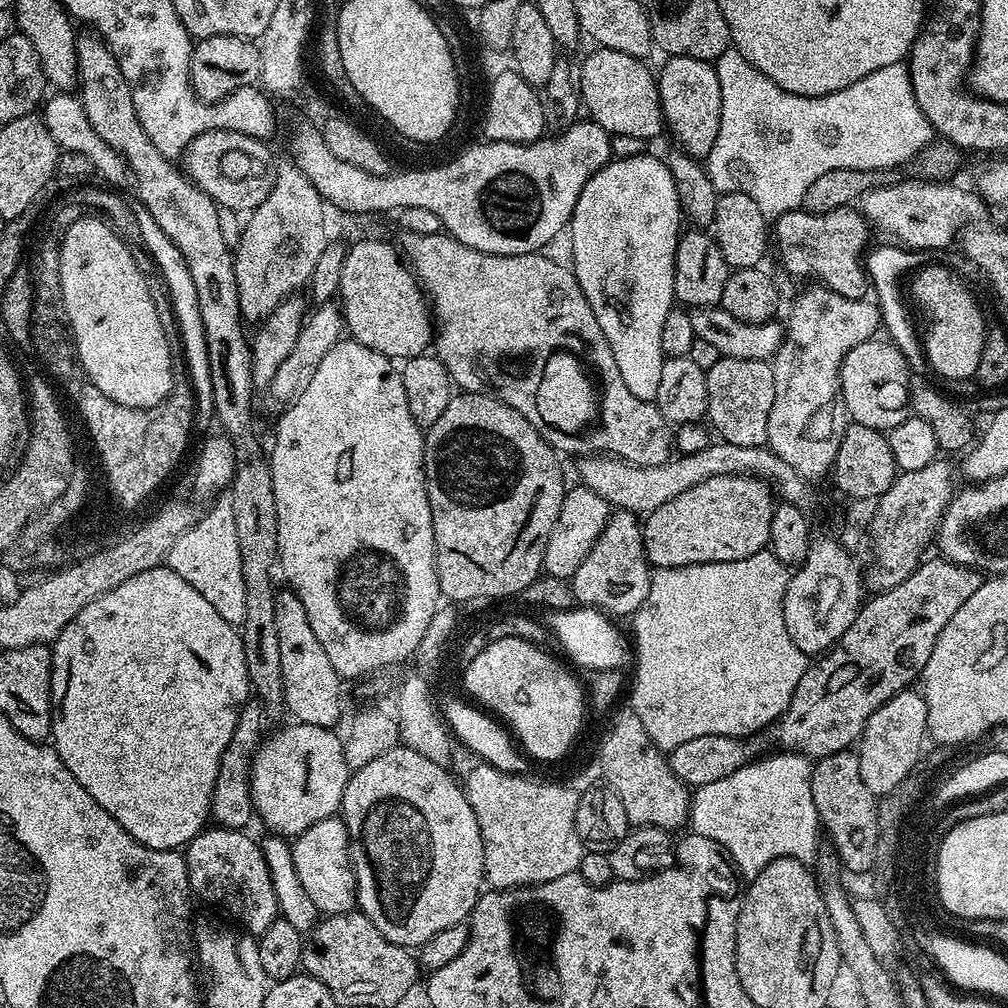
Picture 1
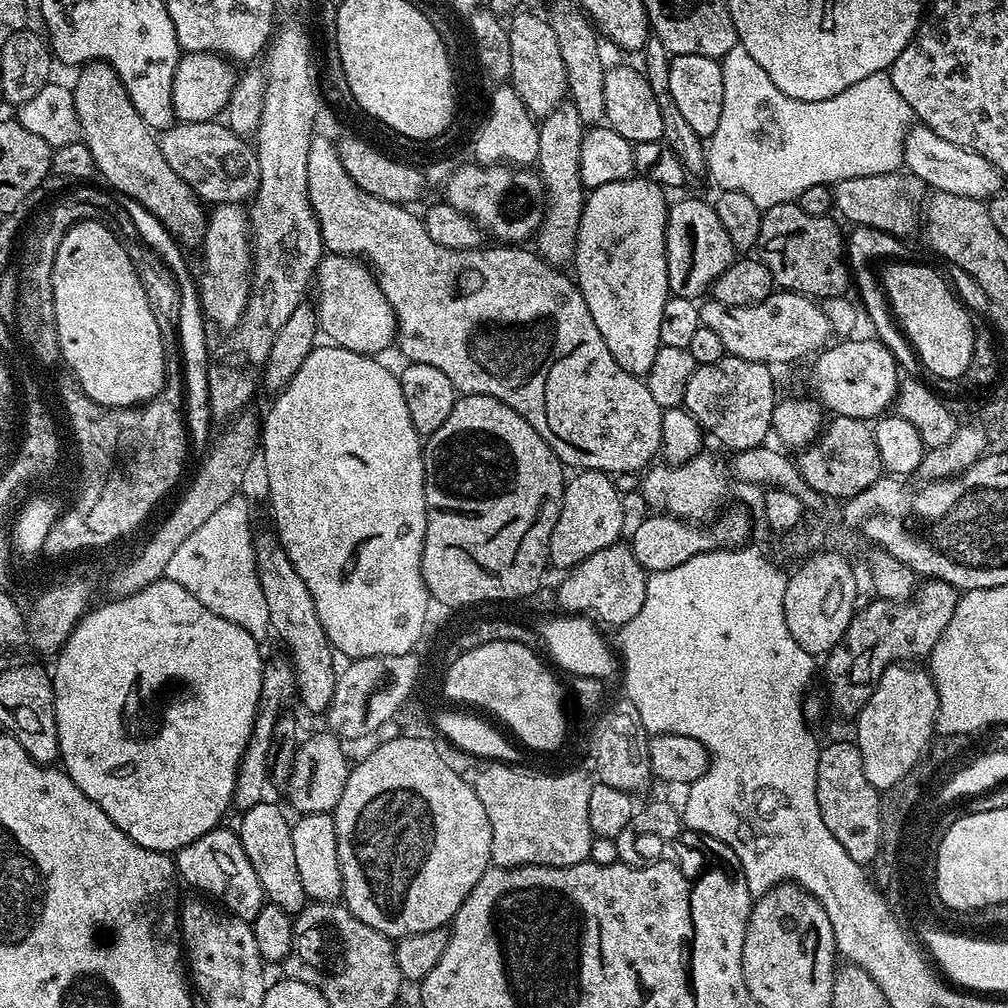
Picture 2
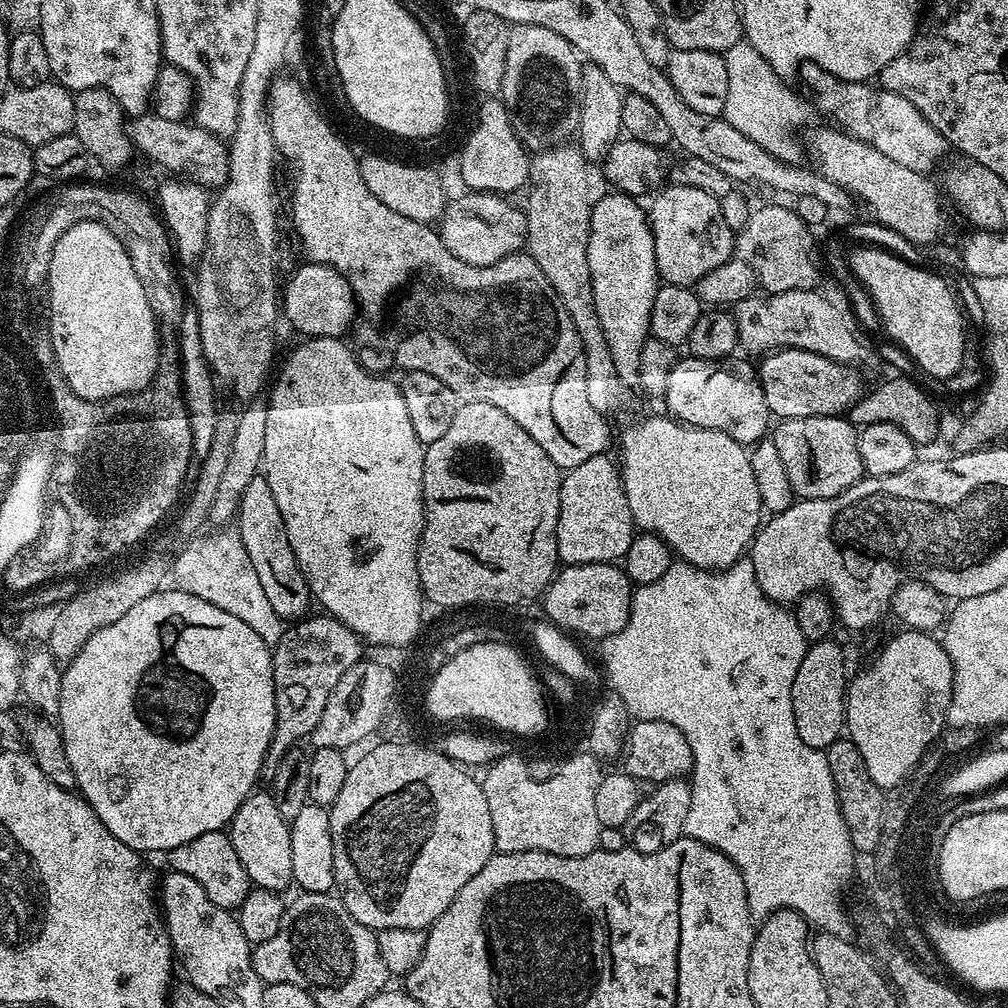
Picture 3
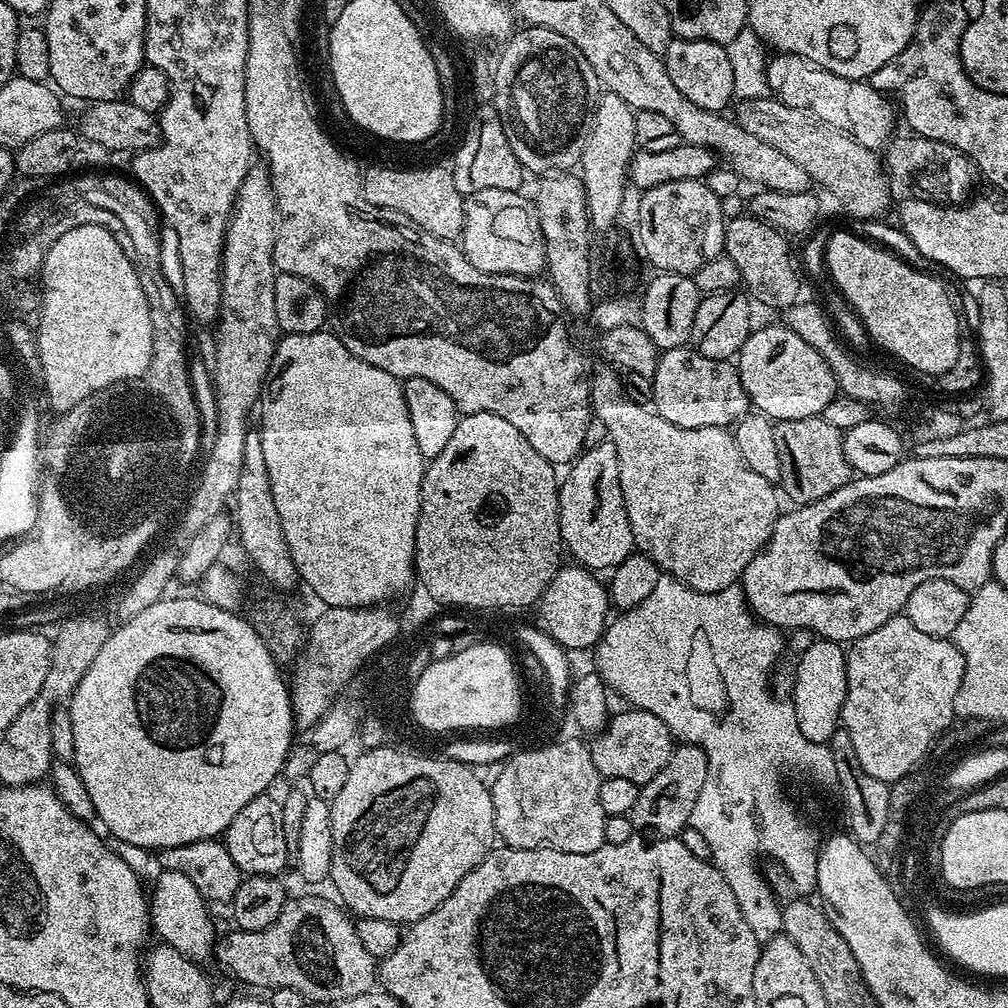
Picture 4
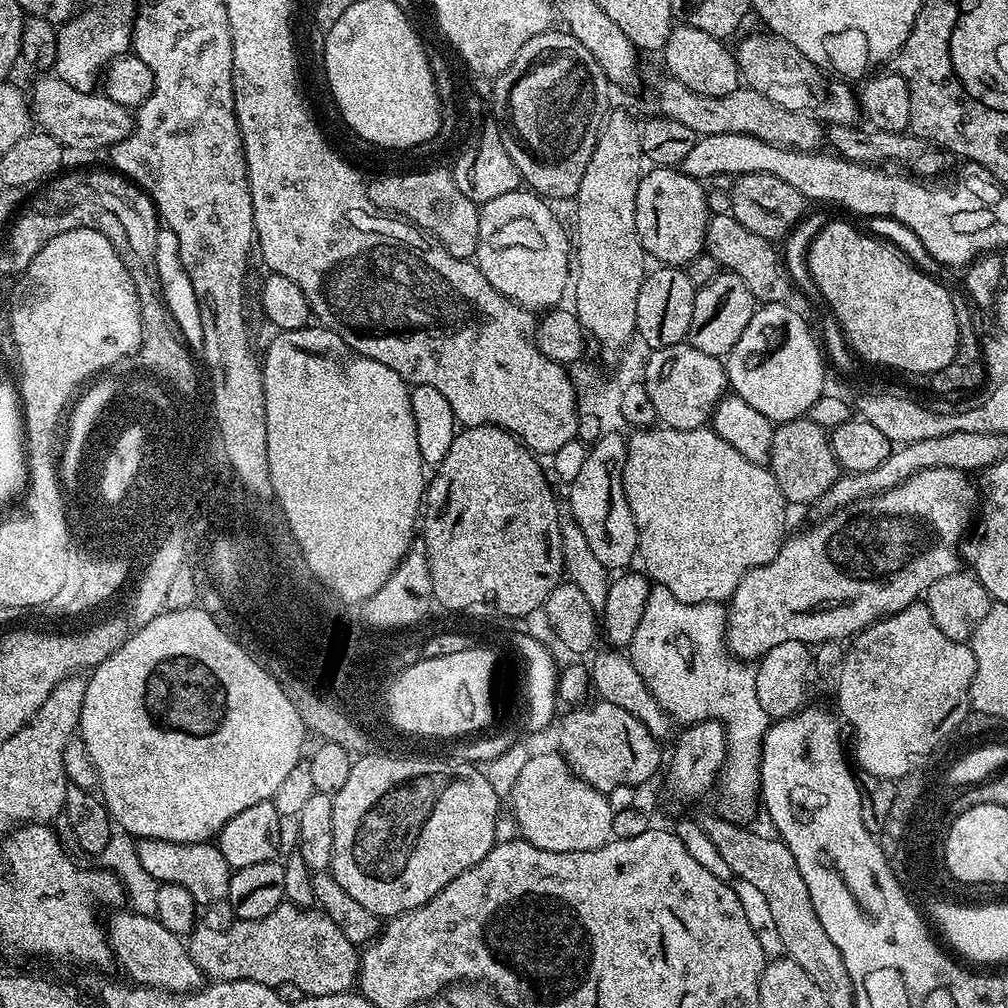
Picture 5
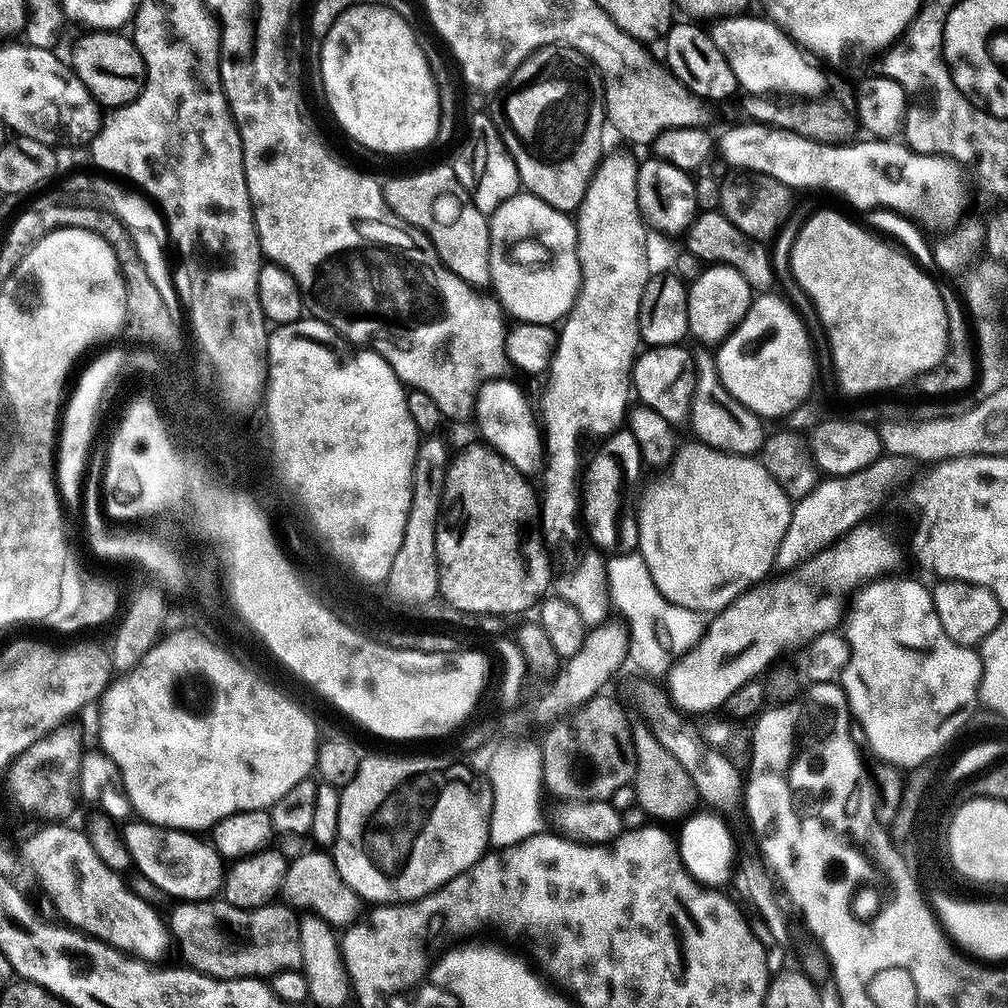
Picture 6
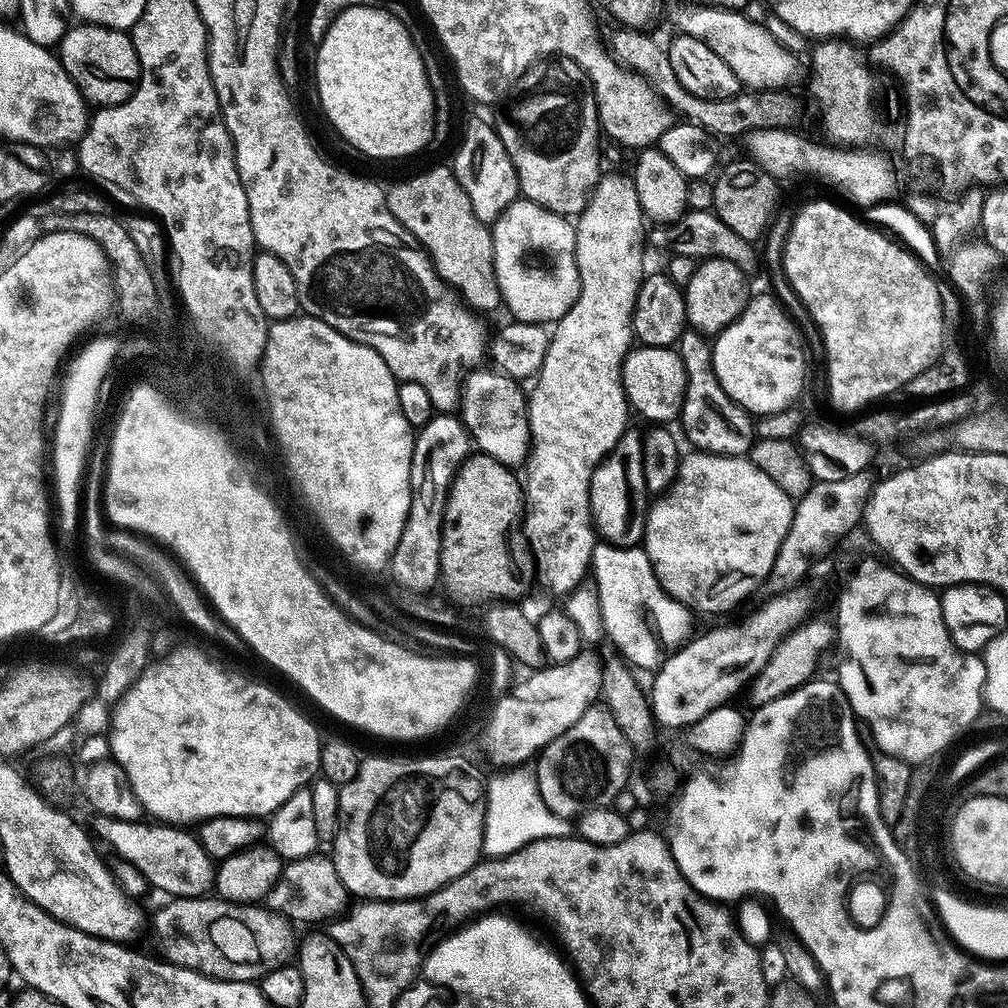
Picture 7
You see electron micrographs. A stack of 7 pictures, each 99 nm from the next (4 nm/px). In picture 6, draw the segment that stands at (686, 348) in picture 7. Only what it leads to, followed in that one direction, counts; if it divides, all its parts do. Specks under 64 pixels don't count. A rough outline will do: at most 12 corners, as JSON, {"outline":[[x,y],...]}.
{"outline":[[696,352],[690,425],[697,441],[752,456],[765,421],[720,381]]}

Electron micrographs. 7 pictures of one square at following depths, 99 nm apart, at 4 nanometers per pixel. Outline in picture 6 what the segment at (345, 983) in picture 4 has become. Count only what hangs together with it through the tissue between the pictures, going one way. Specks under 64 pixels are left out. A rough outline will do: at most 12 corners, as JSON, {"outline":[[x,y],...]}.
{"outline":[[287,903],[175,905],[193,972],[271,978],[304,963]]}

